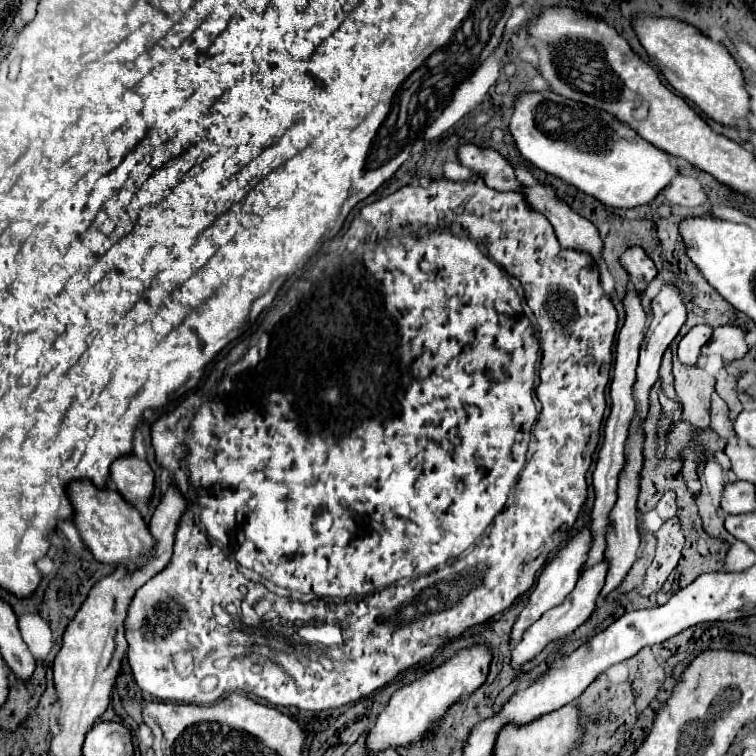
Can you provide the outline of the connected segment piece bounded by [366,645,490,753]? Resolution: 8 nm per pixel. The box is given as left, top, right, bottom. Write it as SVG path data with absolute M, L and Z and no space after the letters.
M472 645L470 649L460 649L440 667L424 673L420 679L400 687L392 697L386 709L378 715L376 725L368 733L368 751L378 753L382 749L404 747L410 741L420 741L432 727L438 723L442 715L446 715L448 707L456 703L464 693L476 691L484 681L490 665L490 647L488 645Z

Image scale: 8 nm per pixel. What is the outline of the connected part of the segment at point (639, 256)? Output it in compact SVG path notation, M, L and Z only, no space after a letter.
M638 245L628 247L620 255L620 265L626 269L630 281L634 283L634 287L638 291L644 291L648 287L648 283L656 277L656 265L654 265L654 261Z

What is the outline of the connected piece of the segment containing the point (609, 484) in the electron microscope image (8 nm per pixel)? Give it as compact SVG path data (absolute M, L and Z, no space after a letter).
M628 289L628 295L624 299L624 307L626 307L626 321L624 327L620 329L618 335L618 345L616 345L616 363L614 363L614 379L610 385L610 397L612 397L612 411L608 415L606 421L606 429L604 429L604 443L600 449L600 457L594 469L594 491L596 491L596 501L594 501L594 511L592 511L592 533L594 533L594 543L588 555L588 561L584 565L592 567L594 563L604 559L604 549L606 549L606 527L608 527L608 513L616 503L616 487L618 487L618 473L622 471L622 465L626 463L624 457L624 449L626 449L626 439L628 439L628 427L630 421L636 415L636 401L634 401L634 381L636 381L636 365L638 365L638 351L646 333L646 313L640 305L638 295L634 293L634 289Z

